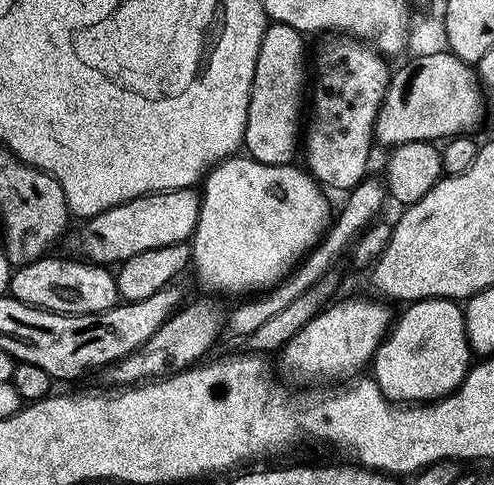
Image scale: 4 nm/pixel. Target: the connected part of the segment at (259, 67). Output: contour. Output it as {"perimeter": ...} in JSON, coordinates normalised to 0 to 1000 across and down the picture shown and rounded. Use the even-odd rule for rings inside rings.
{"perimeter":[[[565,43],[540,49],[534,64],[534,80],[526,89],[526,113],[518,113],[518,146],[514,169],[506,190],[502,212],[502,237],[498,239],[498,291],[514,297],[510,322],[526,336],[545,340],[585,340],[597,330],[595,313],[607,307],[607,249],[603,239],[615,233],[615,200],[611,208],[611,181],[621,181],[623,151],[611,142],[538,142],[538,134],[595,134],[619,118],[619,93],[615,72],[591,56],[583,56]]]}

